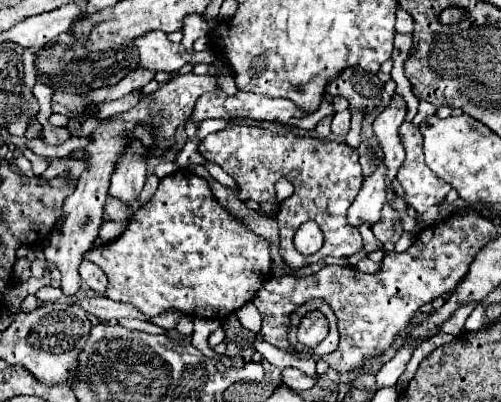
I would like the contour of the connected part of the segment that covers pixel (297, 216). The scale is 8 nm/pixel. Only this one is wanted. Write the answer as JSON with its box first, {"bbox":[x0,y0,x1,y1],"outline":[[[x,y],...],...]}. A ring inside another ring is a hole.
{"bbox":[198,125,363,271],"outline":[[[234,125],[218,133],[210,133],[198,147],[198,153],[206,161],[218,163],[238,185],[242,199],[254,199],[258,203],[274,197],[274,183],[286,177],[294,185],[294,195],[282,201],[280,213],[276,217],[280,229],[280,257],[288,271],[296,269],[296,259],[306,259],[306,263],[320,261],[328,255],[332,257],[352,257],[362,251],[360,231],[350,227],[346,221],[346,209],[358,195],[363,182],[359,153],[356,149],[336,143],[320,141],[310,137],[278,135],[258,127]],[[304,221],[316,221],[324,233],[324,245],[316,255],[304,257],[296,251],[292,239]]]}

